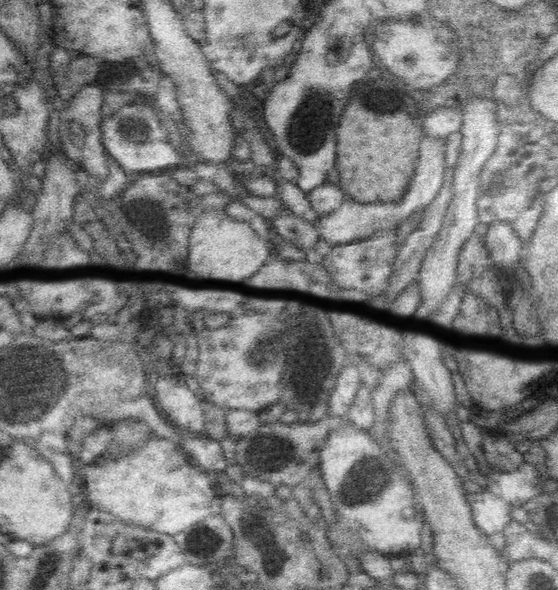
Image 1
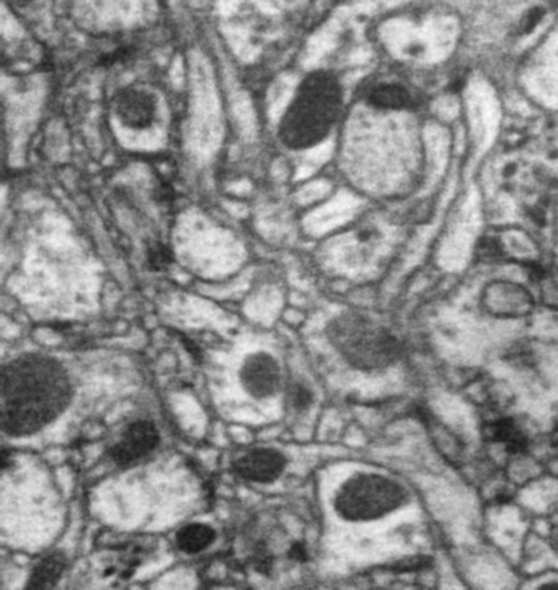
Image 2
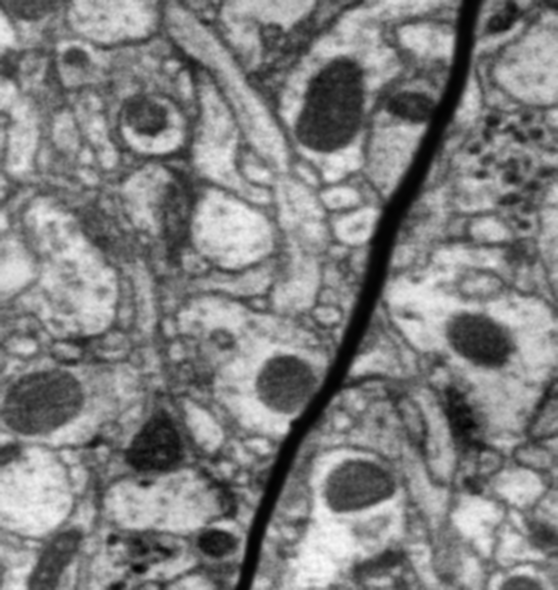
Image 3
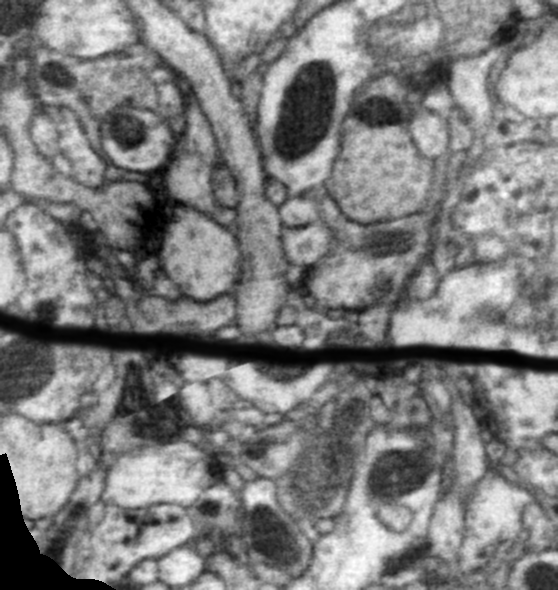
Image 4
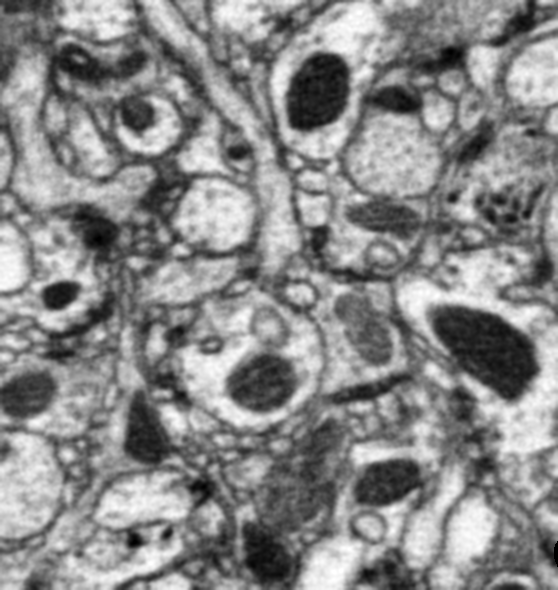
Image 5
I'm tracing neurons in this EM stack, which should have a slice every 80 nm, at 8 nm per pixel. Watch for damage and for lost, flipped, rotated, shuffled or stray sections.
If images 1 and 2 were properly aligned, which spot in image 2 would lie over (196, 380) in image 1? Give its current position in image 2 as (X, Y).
(203, 392)

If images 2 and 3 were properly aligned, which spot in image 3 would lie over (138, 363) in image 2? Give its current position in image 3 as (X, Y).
(154, 376)

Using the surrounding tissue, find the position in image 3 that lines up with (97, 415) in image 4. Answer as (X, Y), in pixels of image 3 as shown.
(121, 441)

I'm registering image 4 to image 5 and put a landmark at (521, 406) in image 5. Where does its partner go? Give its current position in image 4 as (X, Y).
(529, 389)

